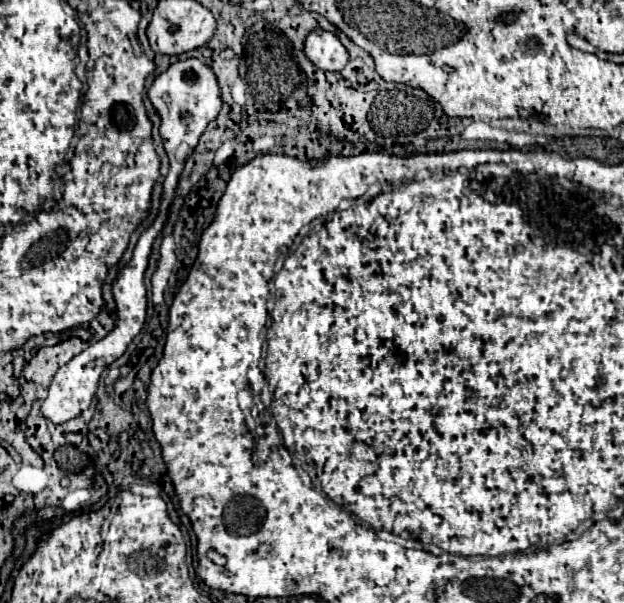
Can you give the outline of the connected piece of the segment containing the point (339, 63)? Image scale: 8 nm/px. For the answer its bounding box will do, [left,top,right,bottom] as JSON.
[305,30,349,70]

